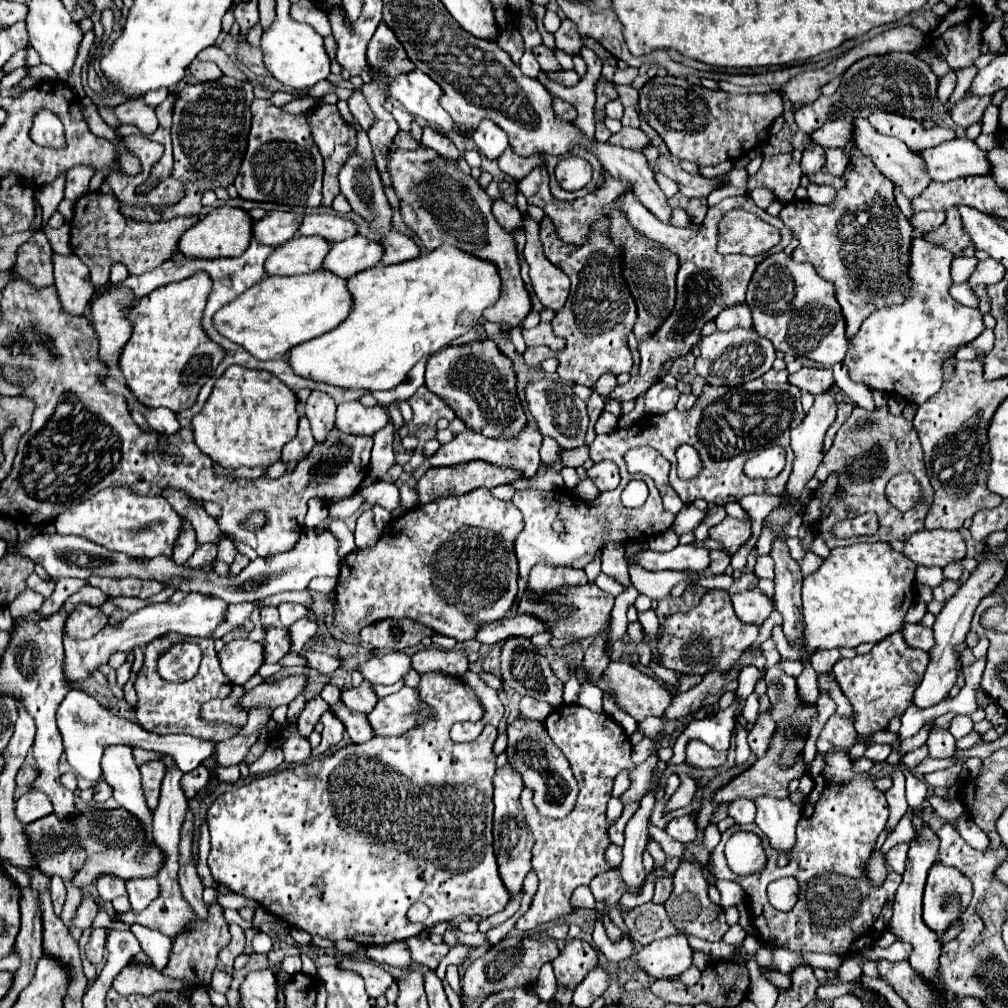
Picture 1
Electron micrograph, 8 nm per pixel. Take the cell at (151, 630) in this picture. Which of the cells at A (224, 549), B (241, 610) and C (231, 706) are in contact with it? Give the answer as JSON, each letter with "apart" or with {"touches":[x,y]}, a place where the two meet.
{"A":"apart","B":{"touches":[220,620]},"C":"apart"}

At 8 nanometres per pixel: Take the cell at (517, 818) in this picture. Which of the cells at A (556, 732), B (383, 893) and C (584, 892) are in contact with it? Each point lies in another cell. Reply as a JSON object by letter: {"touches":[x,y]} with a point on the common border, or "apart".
{"A":{"touches":[528,827]},"B":{"touches":[499,876]},"C":"apart"}

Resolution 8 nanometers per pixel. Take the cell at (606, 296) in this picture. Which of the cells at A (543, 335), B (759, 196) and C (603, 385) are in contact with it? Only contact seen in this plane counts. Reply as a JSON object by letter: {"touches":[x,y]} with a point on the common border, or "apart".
{"A":{"touches":[547,345]},"B":"apart","C":{"touches":[604,374]}}

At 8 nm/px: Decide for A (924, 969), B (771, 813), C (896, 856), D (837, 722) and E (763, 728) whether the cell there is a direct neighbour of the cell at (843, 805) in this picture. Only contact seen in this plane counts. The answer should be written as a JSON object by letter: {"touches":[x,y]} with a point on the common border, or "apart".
{"A":{"touches":[892,902]},"B":{"touches":[771,845]},"C":{"touches":[894,872]},"D":{"touches":[833,750]},"E":"apart"}

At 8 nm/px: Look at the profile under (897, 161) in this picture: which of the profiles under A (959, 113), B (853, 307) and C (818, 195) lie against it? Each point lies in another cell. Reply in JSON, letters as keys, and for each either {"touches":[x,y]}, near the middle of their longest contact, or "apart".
{"A":"apart","B":{"touches":[874,165]},"C":"apart"}

